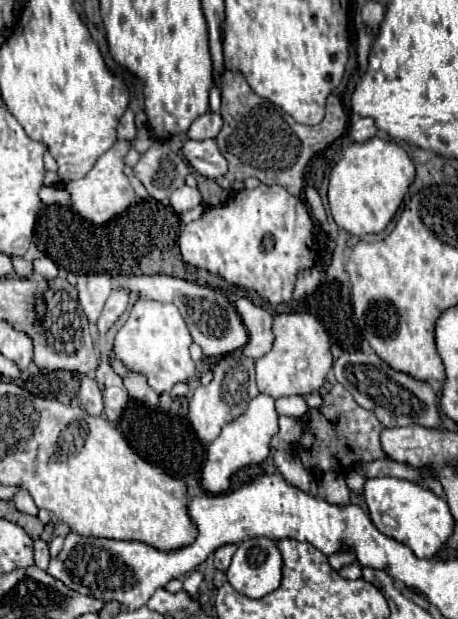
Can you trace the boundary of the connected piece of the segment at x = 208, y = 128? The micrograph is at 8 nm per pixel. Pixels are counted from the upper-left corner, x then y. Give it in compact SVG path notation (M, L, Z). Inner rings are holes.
M206 112L192 122L192 126L188 128L188 136L192 140L216 138L220 128L222 128L222 116L218 112Z

